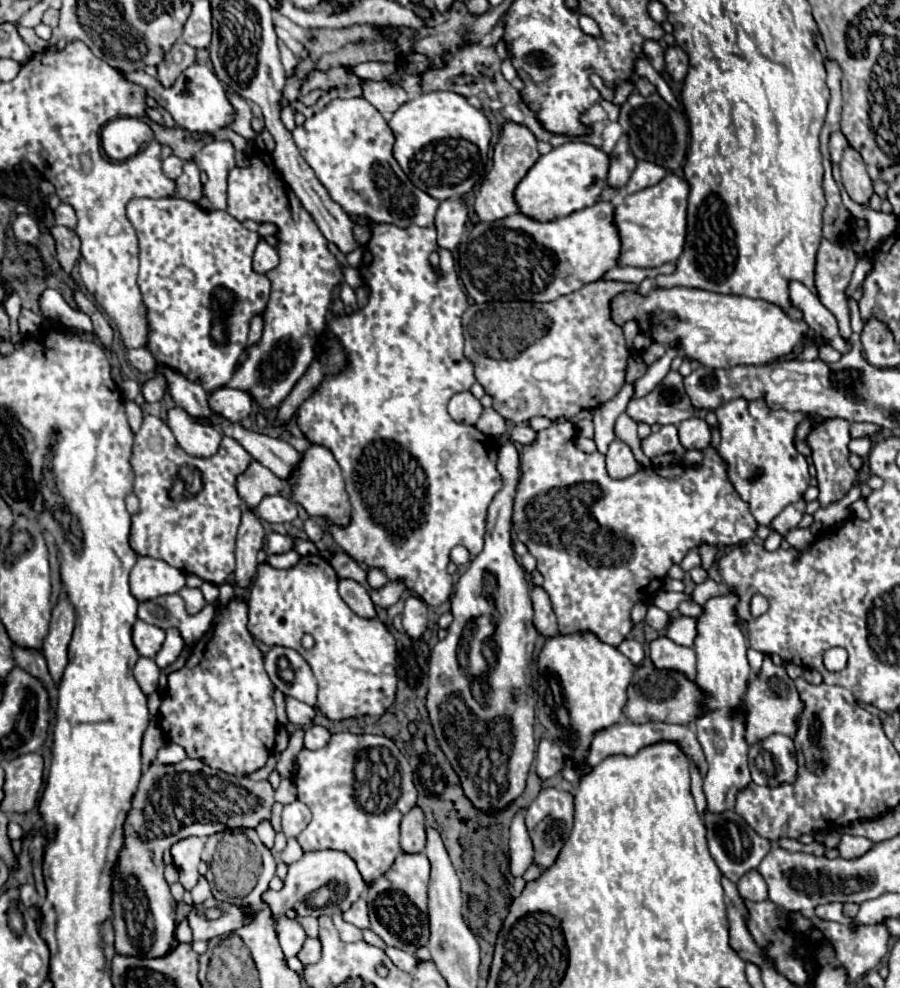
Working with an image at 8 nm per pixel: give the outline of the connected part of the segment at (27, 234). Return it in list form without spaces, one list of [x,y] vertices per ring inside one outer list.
[[[20,214],[20,216],[14,220],[12,230],[14,230],[16,240],[22,242],[22,244],[36,244],[38,234],[40,234],[40,232],[38,232],[38,224],[36,224],[34,218],[28,216],[28,214]]]

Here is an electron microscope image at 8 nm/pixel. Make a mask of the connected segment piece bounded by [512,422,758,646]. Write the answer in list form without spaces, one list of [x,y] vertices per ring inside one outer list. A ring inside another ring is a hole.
[[[554,422],[544,430],[536,432],[536,438],[532,444],[522,446],[522,454],[520,454],[520,470],[522,470],[522,478],[518,484],[518,492],[514,498],[514,512],[512,512],[512,530],[516,532],[518,540],[528,548],[528,552],[536,558],[538,566],[536,570],[544,576],[544,584],[542,588],[548,592],[554,614],[558,618],[558,628],[560,634],[574,634],[574,632],[590,632],[594,636],[598,636],[598,640],[602,640],[604,644],[610,646],[618,646],[628,632],[632,630],[632,622],[630,622],[630,610],[636,602],[648,602],[662,586],[662,580],[668,572],[668,568],[672,564],[680,564],[682,558],[686,556],[686,552],[690,548],[700,546],[702,542],[708,544],[722,544],[722,546],[734,546],[740,542],[748,542],[756,536],[756,526],[758,522],[752,518],[748,504],[738,496],[738,492],[734,490],[732,482],[726,476],[726,464],[720,458],[720,454],[714,448],[706,448],[704,450],[704,460],[700,466],[680,466],[680,464],[672,464],[666,468],[640,468],[634,476],[626,478],[626,480],[614,480],[608,476],[606,472],[606,460],[600,452],[592,452],[586,454],[582,450],[576,448],[576,426],[572,422]]]

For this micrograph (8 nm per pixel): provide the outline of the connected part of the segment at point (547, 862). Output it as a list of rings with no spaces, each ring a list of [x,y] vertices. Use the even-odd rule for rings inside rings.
[[[544,788],[536,800],[526,810],[526,826],[534,844],[534,862],[540,868],[548,868],[554,864],[556,856],[560,854],[568,834],[572,830],[572,814],[574,814],[574,798],[570,792],[560,792],[556,788]]]

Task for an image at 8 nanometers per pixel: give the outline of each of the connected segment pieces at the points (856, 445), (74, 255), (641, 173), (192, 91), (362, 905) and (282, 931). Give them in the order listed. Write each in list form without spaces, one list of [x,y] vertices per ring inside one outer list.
[[[854,438],[852,442],[850,442],[850,446],[848,446],[854,454],[858,454],[858,456],[862,456],[862,458],[866,458],[868,454],[870,454],[870,438]]]
[[[52,226],[50,234],[56,242],[56,258],[62,266],[62,270],[66,274],[70,274],[74,264],[78,262],[78,256],[80,256],[80,240],[74,230],[64,228],[64,226]]]
[[[640,160],[638,166],[636,166],[636,170],[632,172],[628,184],[626,184],[626,190],[628,190],[628,194],[634,194],[638,190],[644,190],[648,186],[658,184],[664,176],[666,176],[666,170],[662,166]]]
[[[192,64],[178,76],[178,80],[170,88],[164,88],[162,84],[158,84],[158,78],[152,78],[146,72],[132,72],[132,74],[126,74],[126,78],[144,86],[148,96],[152,96],[162,108],[166,108],[180,128],[186,128],[190,132],[212,134],[220,128],[230,126],[236,118],[236,110],[230,104],[230,100],[226,98],[226,90],[224,90],[222,82],[216,78],[216,74],[208,66]]]
[[[358,898],[346,912],[344,912],[344,920],[358,926],[358,928],[370,928],[370,922],[368,922],[368,910],[366,910],[366,900],[364,898]]]
[[[280,918],[278,924],[276,924],[276,930],[278,930],[278,940],[280,940],[280,946],[282,946],[282,952],[286,958],[290,956],[296,956],[306,940],[306,932],[304,928],[300,926],[300,922],[296,920],[290,920],[290,918]]]

